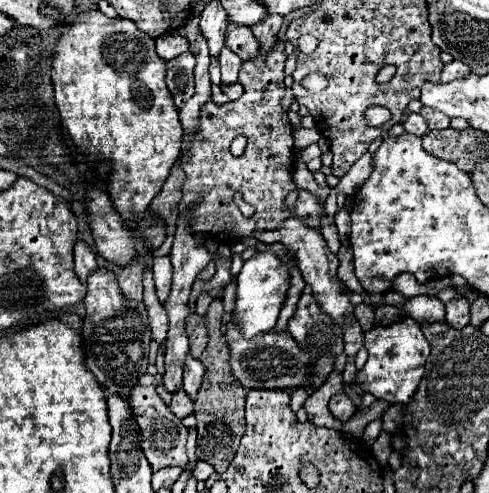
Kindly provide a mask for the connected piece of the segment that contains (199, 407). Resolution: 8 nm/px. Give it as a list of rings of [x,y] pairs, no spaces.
[[[199,390],[195,398],[195,416],[197,416],[197,458],[209,462],[217,472],[225,472],[231,464],[239,440],[245,432],[245,390],[235,394],[231,390]]]

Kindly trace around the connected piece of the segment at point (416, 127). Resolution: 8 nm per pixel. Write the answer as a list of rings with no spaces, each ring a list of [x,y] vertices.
[[[409,112],[407,114],[407,118],[403,122],[403,128],[405,128],[405,132],[411,132],[415,136],[423,136],[425,132],[429,132],[427,120],[421,114],[415,114],[415,112]]]

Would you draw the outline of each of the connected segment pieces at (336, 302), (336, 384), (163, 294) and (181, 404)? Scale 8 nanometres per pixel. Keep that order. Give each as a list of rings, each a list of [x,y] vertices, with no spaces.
[[[295,216],[287,218],[285,224],[281,224],[281,228],[273,231],[255,232],[253,237],[261,242],[267,242],[267,244],[273,244],[273,242],[281,242],[297,260],[297,266],[303,274],[303,280],[311,286],[313,290],[313,298],[317,300],[317,304],[321,304],[321,310],[325,314],[329,314],[343,330],[343,336],[345,336],[345,354],[347,358],[353,358],[359,348],[363,348],[363,330],[361,330],[361,324],[359,320],[355,318],[349,318],[349,316],[355,316],[353,314],[353,304],[351,304],[351,294],[349,290],[345,290],[343,286],[339,286],[339,282],[335,280],[335,274],[337,274],[337,268],[339,268],[339,260],[337,256],[327,248],[327,242],[325,238],[321,236],[321,232],[315,232],[311,228],[305,228]]]
[[[331,372],[327,382],[323,382],[305,402],[305,410],[307,410],[307,416],[309,420],[313,420],[313,424],[317,426],[327,426],[327,428],[335,428],[335,430],[341,430],[343,428],[343,422],[333,418],[331,412],[329,412],[329,398],[339,392],[343,388],[343,378],[341,378],[341,372]]]
[[[169,256],[153,258],[151,270],[153,270],[153,278],[155,278],[159,302],[165,302],[165,300],[169,298],[169,292],[171,292],[171,276],[173,276],[173,264],[171,264],[171,258],[169,258]]]
[[[179,388],[179,390],[175,390],[173,394],[171,394],[171,412],[175,414],[175,416],[179,416],[179,418],[185,418],[191,410],[193,410],[193,400],[189,400],[189,396],[185,394],[185,390],[183,388]]]

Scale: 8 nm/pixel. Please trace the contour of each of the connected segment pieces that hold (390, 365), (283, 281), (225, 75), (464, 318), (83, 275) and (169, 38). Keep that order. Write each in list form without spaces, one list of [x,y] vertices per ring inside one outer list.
[[[405,316],[405,320],[397,320],[387,326],[373,326],[365,332],[365,348],[369,358],[363,370],[357,374],[357,386],[375,398],[387,400],[389,404],[407,404],[413,400],[413,392],[425,374],[425,362],[431,352],[419,322],[415,322],[411,316]]]
[[[257,252],[243,264],[237,276],[237,300],[233,318],[245,338],[273,330],[289,288],[289,268],[273,252]]]
[[[225,44],[225,46],[221,48],[219,62],[221,62],[221,82],[223,82],[223,84],[233,84],[233,82],[237,80],[237,74],[239,74],[241,58]]]
[[[455,296],[447,306],[445,322],[453,328],[463,328],[469,324],[469,302],[463,296]]]
[[[77,240],[75,242],[75,248],[73,248],[73,256],[75,256],[75,272],[77,276],[81,278],[81,282],[85,284],[87,280],[87,274],[97,268],[97,262],[95,262],[95,252],[91,250],[91,246],[83,240]]]
[[[165,32],[163,36],[159,36],[155,40],[155,46],[157,46],[157,54],[163,58],[163,60],[171,60],[183,52],[189,50],[189,42],[187,38],[183,38],[179,32]]]

